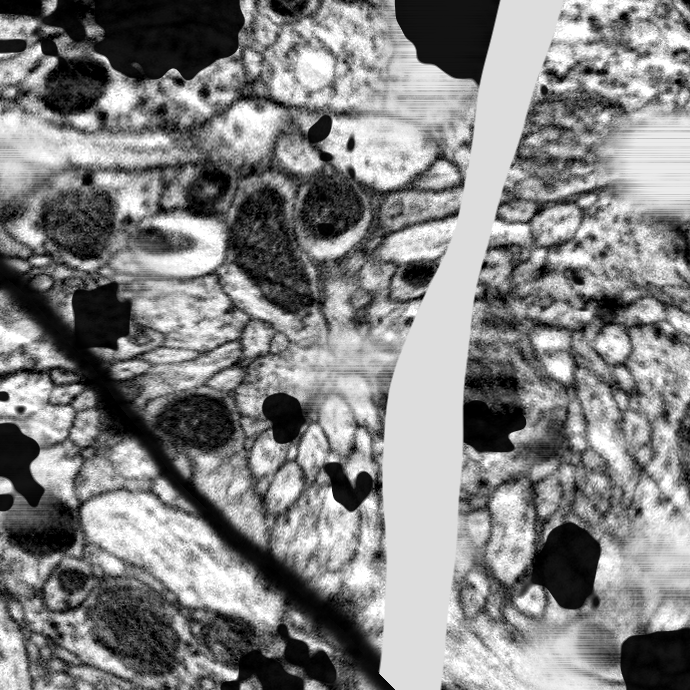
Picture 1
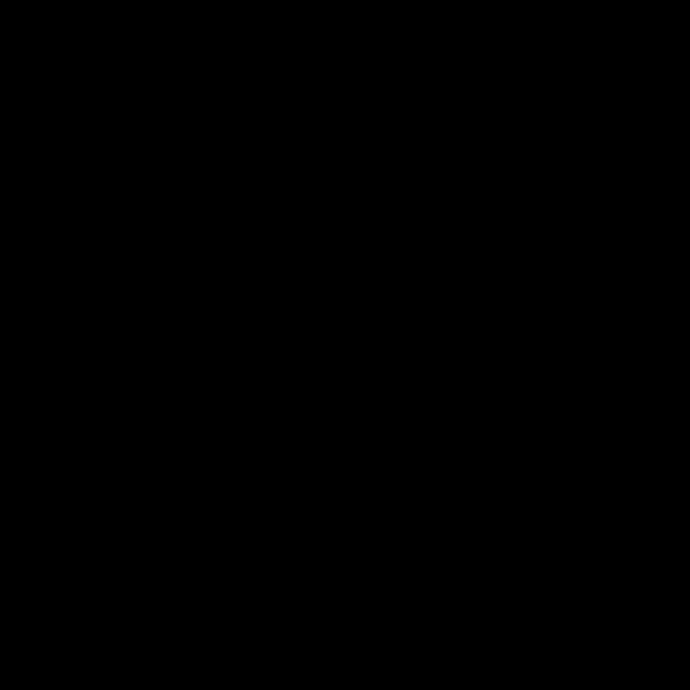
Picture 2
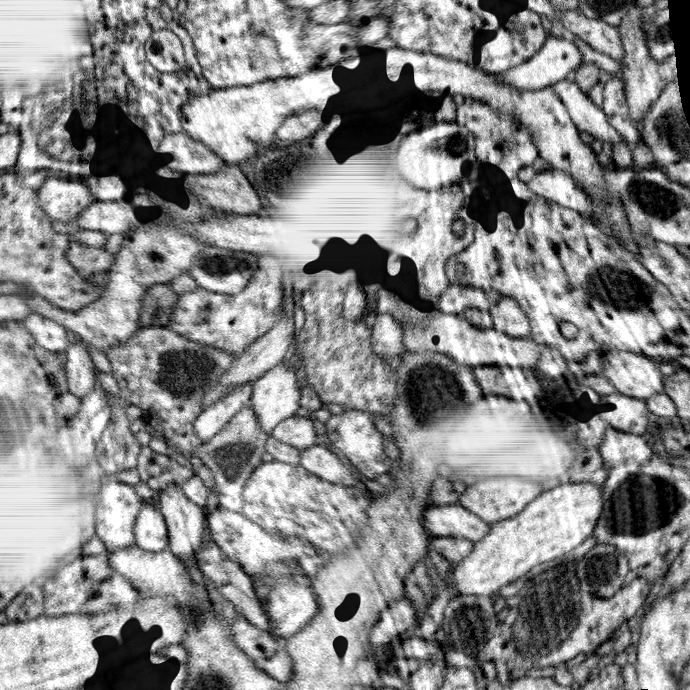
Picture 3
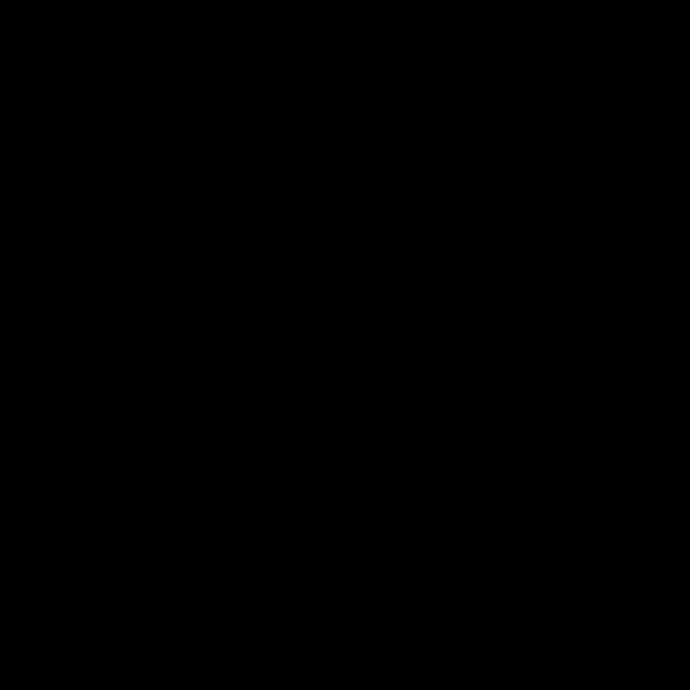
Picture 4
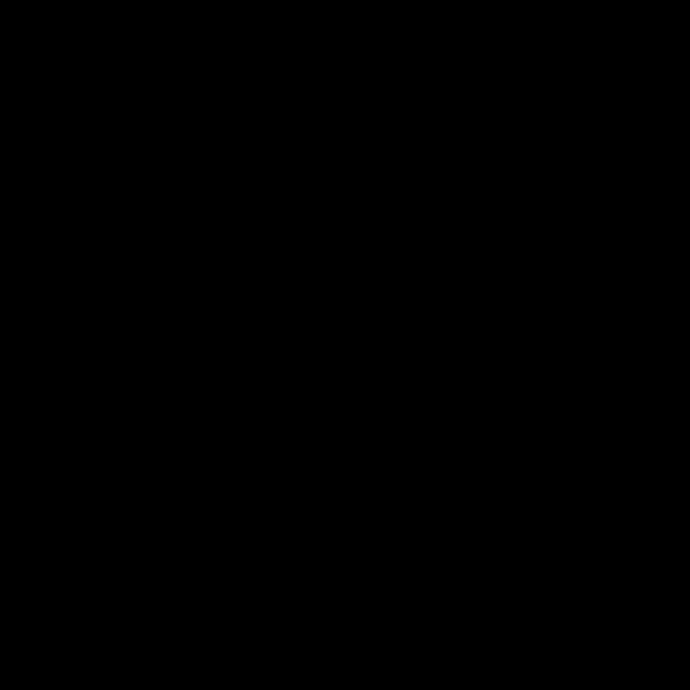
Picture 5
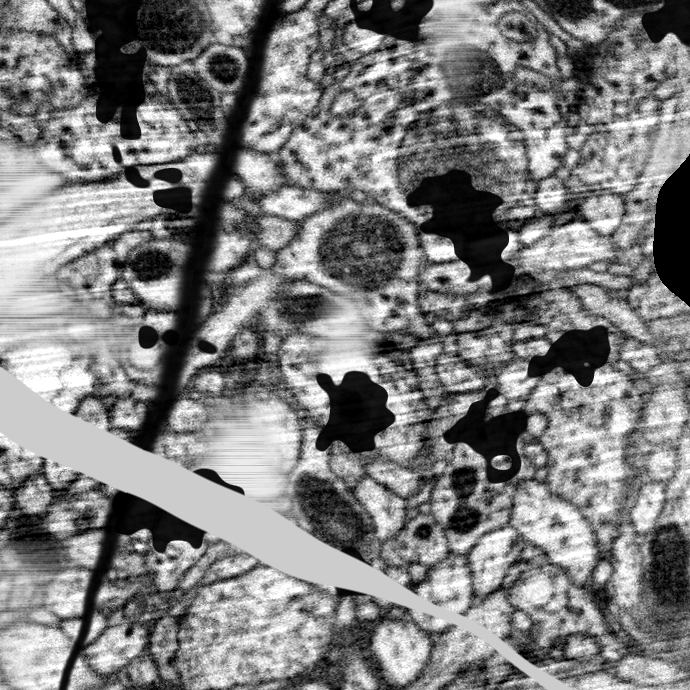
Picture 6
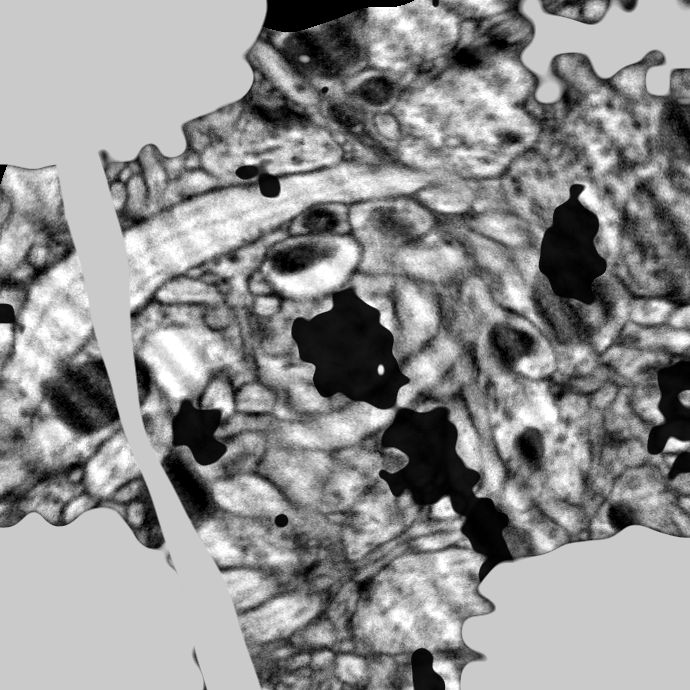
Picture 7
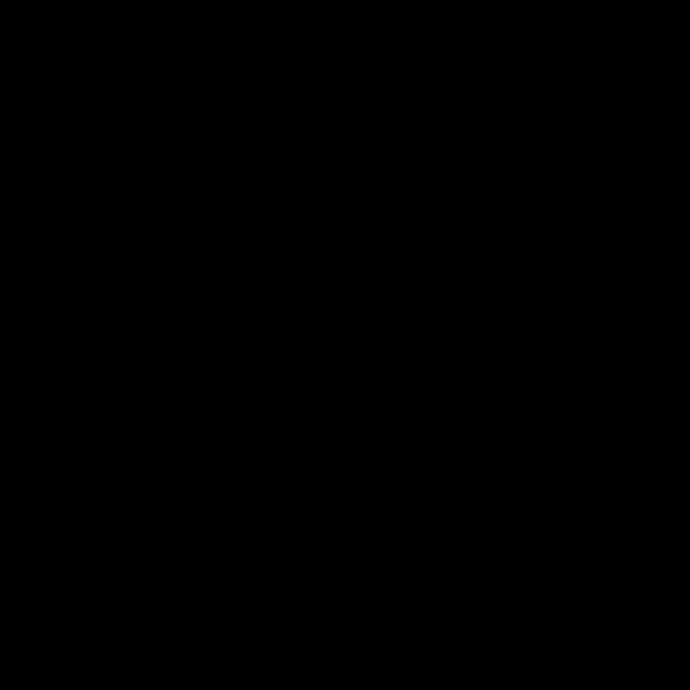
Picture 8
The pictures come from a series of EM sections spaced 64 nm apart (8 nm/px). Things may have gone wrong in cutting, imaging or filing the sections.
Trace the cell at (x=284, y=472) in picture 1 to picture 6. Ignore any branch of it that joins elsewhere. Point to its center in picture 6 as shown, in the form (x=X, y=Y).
(x=230, y=567)

